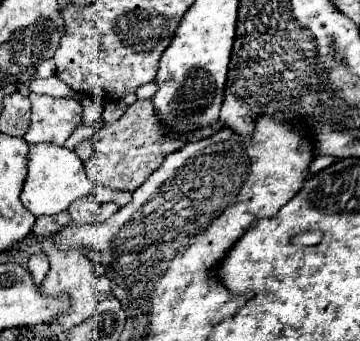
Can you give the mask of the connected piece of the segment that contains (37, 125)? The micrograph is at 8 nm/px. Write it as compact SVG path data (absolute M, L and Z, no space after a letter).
M30 94L32 102L32 126L24 134L24 140L34 146L42 142L62 146L68 136L82 124L82 106L72 98L54 98Z

